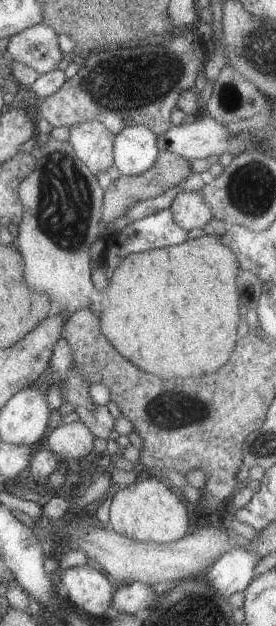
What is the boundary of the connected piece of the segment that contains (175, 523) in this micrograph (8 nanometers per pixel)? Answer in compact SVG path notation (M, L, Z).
M154 473L135 483L120 487L109 506L109 528L135 541L169 544L186 536L189 524L187 510L178 494L169 490L169 484Z

